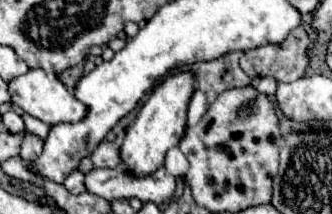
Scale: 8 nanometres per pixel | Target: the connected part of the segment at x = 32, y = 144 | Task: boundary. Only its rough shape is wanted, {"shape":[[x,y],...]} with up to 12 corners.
{"shape":[[25,136],[21,158],[33,162],[43,152],[43,140]]}

